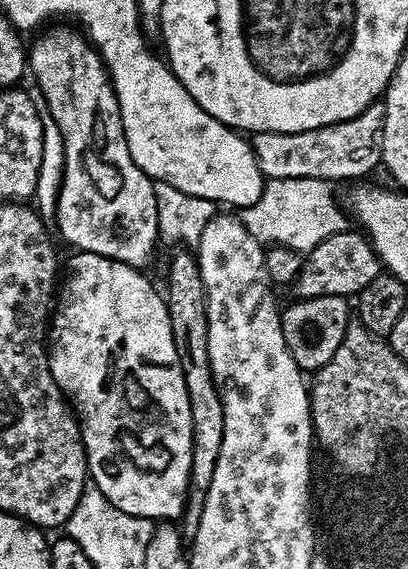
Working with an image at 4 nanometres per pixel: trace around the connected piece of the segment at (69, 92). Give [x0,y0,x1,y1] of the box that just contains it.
[27,27,159,269]

